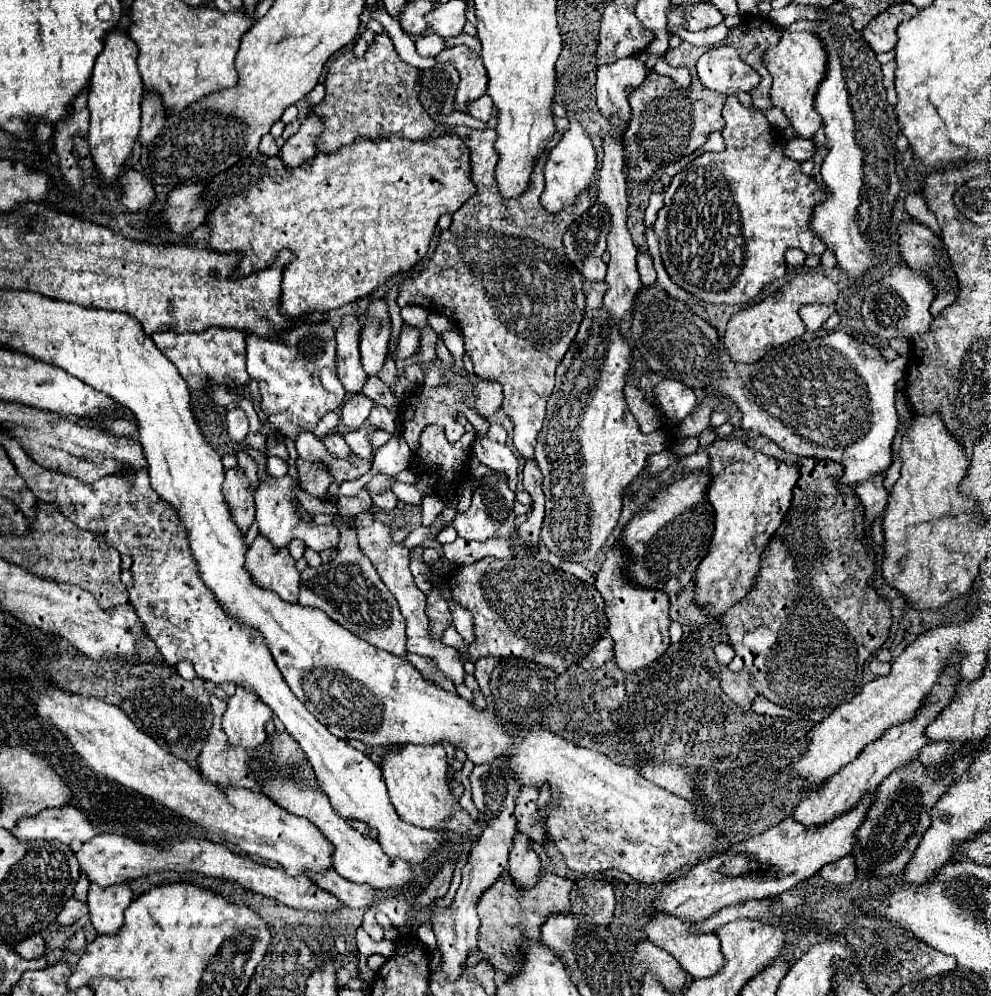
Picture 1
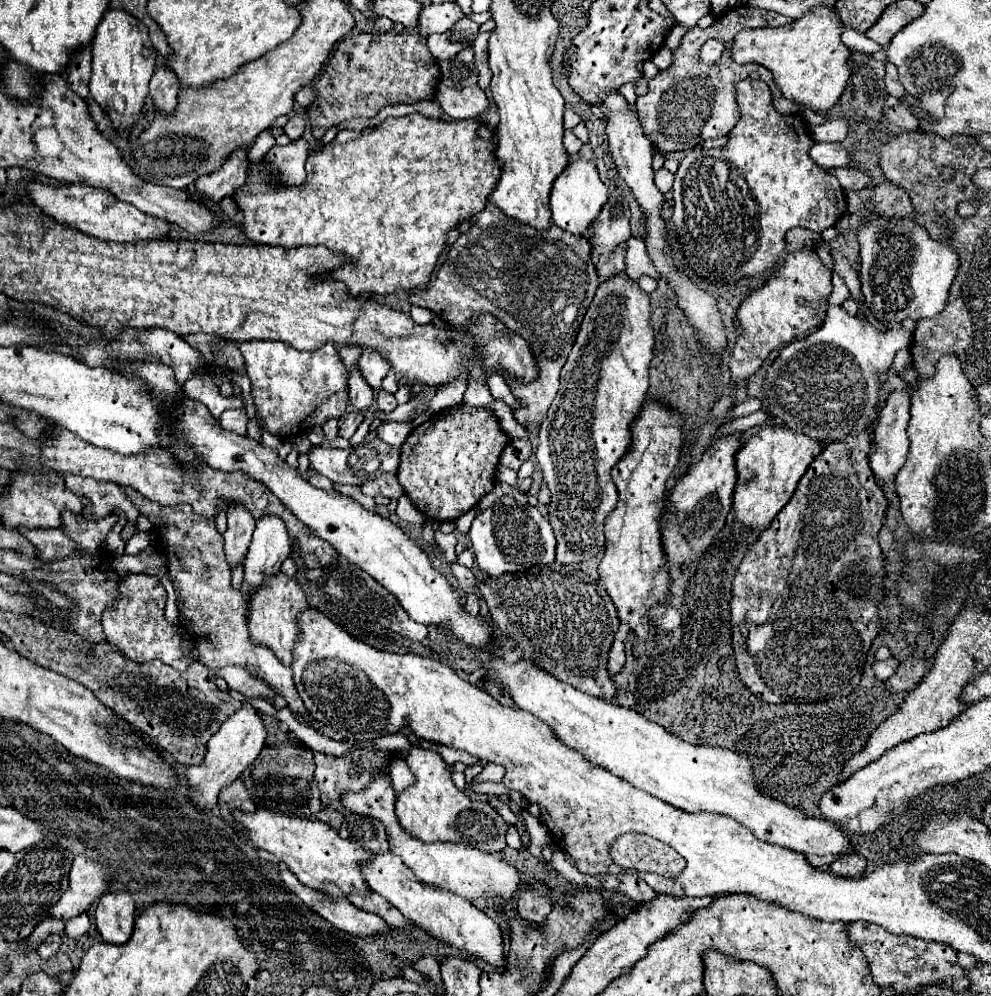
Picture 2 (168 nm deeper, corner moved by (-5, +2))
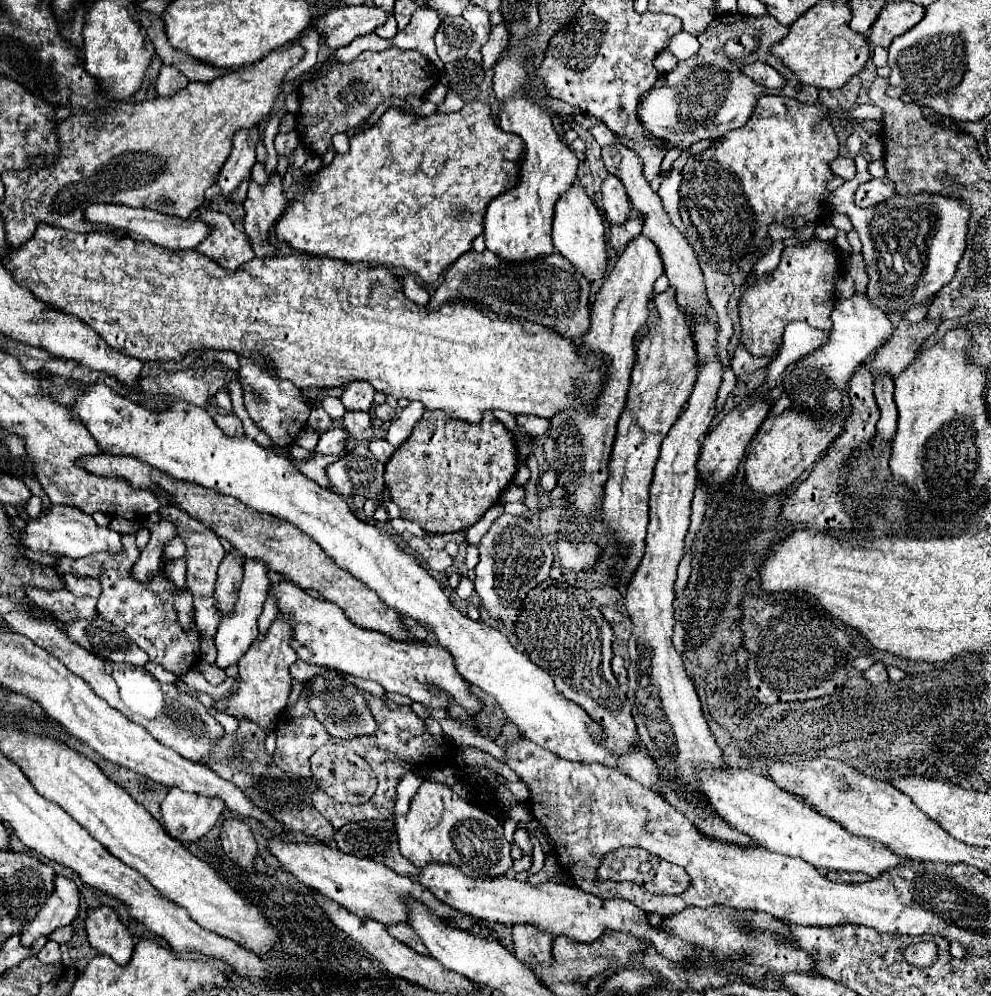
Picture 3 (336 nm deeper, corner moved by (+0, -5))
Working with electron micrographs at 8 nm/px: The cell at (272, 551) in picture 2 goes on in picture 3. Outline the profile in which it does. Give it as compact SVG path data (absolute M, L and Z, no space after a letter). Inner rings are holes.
M247 559L245 561L245 575L243 575L243 583L239 587L239 599L237 599L233 611L227 613L225 617L221 617L219 629L215 633L215 647L217 647L217 663L215 665L217 667L225 669L229 665L235 665L239 661L239 657L249 649L249 645L259 635L257 619L263 611L263 601L267 599L269 587L271 587L267 573L269 573L267 565L263 565L261 559Z

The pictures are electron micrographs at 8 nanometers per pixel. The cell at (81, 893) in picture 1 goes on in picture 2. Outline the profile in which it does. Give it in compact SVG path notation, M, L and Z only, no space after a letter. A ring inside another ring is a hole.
M80 914L80 916L66 922L66 936L68 938L80 938L82 934L88 932L88 928L90 928L88 914Z

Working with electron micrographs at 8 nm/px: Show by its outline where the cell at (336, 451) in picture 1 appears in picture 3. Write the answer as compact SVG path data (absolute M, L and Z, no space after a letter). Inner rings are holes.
M313 407L311 409L311 415L309 415L309 423L311 423L311 427L315 429L315 431L319 431L319 433L323 433L323 431L327 431L329 427L331 427L331 417L323 411L323 407Z

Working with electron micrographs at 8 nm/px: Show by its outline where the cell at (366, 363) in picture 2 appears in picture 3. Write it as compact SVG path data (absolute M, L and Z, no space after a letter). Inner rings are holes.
M355 381L355 383L347 383L341 401L347 411L369 411L369 407L373 405L373 395L375 395L375 387L371 387L371 383Z

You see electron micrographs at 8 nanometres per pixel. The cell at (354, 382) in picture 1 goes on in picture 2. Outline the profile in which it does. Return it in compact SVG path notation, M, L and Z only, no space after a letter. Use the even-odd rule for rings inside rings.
M352 368L348 378L348 400L350 406L360 412L370 410L374 404L374 392L372 388L368 388L368 384L364 384L364 378L360 376L358 368Z

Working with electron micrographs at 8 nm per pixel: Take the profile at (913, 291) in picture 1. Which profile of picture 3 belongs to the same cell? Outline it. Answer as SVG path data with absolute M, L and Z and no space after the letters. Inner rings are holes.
M859 155L855 158L857 168L856 177L851 181L845 181L837 191L831 195L831 205L837 213L845 213L853 229L857 231L861 239L861 255L867 267L869 285L867 285L867 297L871 299L873 307L879 307L885 315L893 313L905 313L915 305L925 303L927 299L933 299L939 289L943 289L947 283L951 283L957 263L965 251L965 235L967 235L967 219L971 215L971 209L967 203L943 195L913 195L913 197L901 197L895 195L885 203L879 203L869 209L861 209L854 202L854 194L861 183L872 179L868 171L868 161Z

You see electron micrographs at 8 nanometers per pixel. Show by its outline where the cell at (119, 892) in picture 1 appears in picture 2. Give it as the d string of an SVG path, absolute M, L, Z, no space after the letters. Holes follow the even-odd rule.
M108 892L96 906L96 928L104 942L124 944L134 930L134 900L128 892Z

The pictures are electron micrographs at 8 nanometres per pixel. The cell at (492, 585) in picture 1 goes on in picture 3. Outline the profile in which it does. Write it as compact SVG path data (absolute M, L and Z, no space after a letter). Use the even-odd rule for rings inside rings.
M547 579L523 601L523 607L519 607L519 619L521 633L517 635L525 637L519 643L523 653L553 677L555 687L559 687L569 701L583 707L591 719L605 727L605 745L613 753L625 753L633 747L639 737L631 717L631 705L619 691L619 683L611 673L613 629L601 609L591 605L587 591L575 591L575 585Z

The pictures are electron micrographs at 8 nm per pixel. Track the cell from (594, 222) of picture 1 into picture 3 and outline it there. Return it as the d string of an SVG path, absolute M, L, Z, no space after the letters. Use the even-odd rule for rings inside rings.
M609 175L601 187L601 193L607 225L623 225L631 213L629 197L623 189L623 183L615 175Z

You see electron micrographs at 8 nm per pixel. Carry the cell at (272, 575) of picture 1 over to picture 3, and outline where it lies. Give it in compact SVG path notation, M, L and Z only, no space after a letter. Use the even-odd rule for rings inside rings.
M277 613L271 627L265 635L259 635L255 643L247 649L247 653L239 659L239 677L241 687L235 691L235 695L229 699L227 713L235 717L247 717L261 725L265 731L269 731L271 723L277 719L277 715L285 709L285 701L291 693L291 677L289 667L297 661L295 651L291 651L291 623L283 619L283 615Z

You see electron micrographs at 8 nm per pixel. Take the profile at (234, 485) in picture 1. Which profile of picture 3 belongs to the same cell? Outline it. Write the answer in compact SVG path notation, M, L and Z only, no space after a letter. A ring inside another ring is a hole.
M231 549L219 565L215 599L219 601L217 607L219 607L221 615L229 613L237 601L237 591L239 591L239 585L243 579L243 563L245 563L245 557L239 555L237 549Z

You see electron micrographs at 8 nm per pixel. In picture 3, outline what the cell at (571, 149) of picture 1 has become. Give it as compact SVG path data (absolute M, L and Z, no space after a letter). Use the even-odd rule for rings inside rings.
M573 183L555 203L555 219L553 219L553 245L555 249L569 259L587 279L597 281L603 277L603 271L607 267L607 255L605 255L605 227L603 217L599 215L595 203L587 195L585 187L579 183Z

